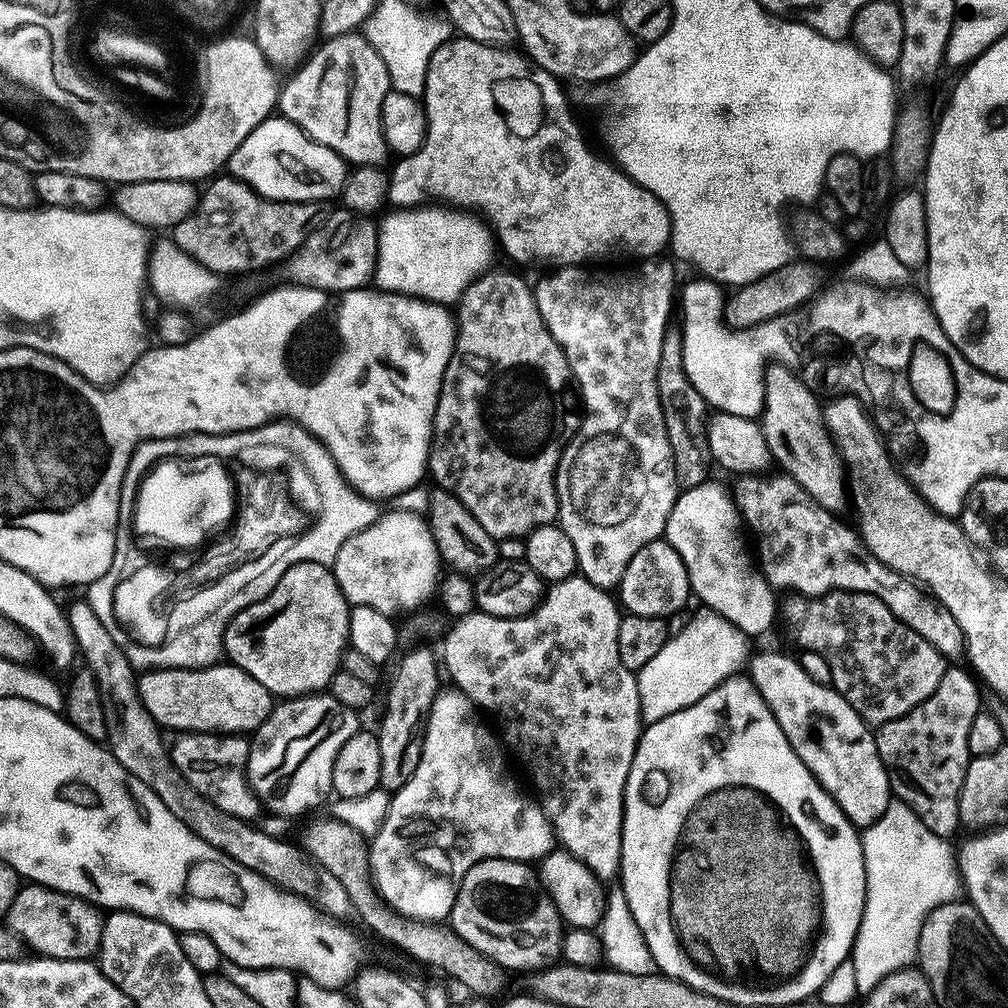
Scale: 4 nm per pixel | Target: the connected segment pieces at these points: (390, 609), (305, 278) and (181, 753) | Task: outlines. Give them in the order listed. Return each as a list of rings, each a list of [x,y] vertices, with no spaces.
[[[388,512],[385,516],[383,513],[369,528],[356,532],[344,541],[334,565],[336,581],[349,605],[370,606],[391,617],[395,617],[396,612],[409,614],[423,609],[428,604],[427,600],[437,595],[438,585],[442,580],[440,568],[442,569],[440,551],[436,549],[428,521],[423,515],[415,516],[412,512]]]
[[[347,210],[339,211],[333,211],[324,225],[312,232],[301,248],[283,261],[284,276],[288,279],[285,281],[289,285],[339,294],[363,288],[373,279],[378,251],[377,225],[372,225],[371,219],[353,215]]]
[[[181,732],[175,738],[177,740],[170,744],[172,761],[186,782],[226,814],[245,822],[255,821],[260,804],[248,786],[249,741],[244,741],[247,739],[240,734],[216,735],[210,732]]]

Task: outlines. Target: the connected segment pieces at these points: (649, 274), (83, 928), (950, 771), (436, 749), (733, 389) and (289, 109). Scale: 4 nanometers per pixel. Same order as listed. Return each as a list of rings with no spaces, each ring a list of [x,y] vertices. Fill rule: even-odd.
[[[649,258],[633,263],[631,266],[616,266],[611,272],[608,266],[560,266],[549,276],[541,278],[537,284],[534,284],[536,293],[536,301],[538,302],[538,310],[542,314],[542,318],[548,327],[548,333],[552,335],[558,342],[558,346],[566,354],[568,365],[572,367],[572,375],[575,383],[578,385],[578,396],[582,401],[584,412],[594,412],[596,416],[606,416],[604,418],[604,430],[596,430],[596,432],[588,432],[588,430],[579,430],[579,435],[588,443],[580,448],[580,453],[570,460],[571,468],[578,468],[578,476],[576,482],[566,482],[566,495],[560,501],[560,514],[558,517],[559,527],[563,528],[564,533],[570,538],[570,542],[574,542],[574,550],[576,551],[576,563],[578,565],[579,575],[585,576],[587,580],[594,586],[598,586],[601,590],[614,589],[621,583],[623,577],[627,574],[627,567],[630,566],[630,558],[634,558],[634,554],[638,554],[638,550],[642,550],[642,546],[646,546],[652,540],[661,539],[664,536],[664,527],[670,518],[670,510],[676,505],[678,495],[678,485],[676,483],[676,471],[674,470],[674,462],[672,461],[672,451],[670,450],[670,442],[666,438],[666,426],[662,418],[662,406],[658,398],[658,386],[656,385],[656,375],[658,374],[658,362],[662,354],[662,342],[664,341],[664,331],[668,329],[672,312],[672,295],[677,295],[678,284],[676,288],[676,272],[672,269],[672,264],[665,258]],[[626,410],[630,410],[630,428],[626,428]],[[608,430],[614,430],[614,438],[617,441],[612,448],[612,453],[608,456]]]
[[[31,882],[25,883],[17,892],[14,902],[8,908],[6,919],[8,919],[7,927],[16,933],[25,945],[33,944],[40,956],[49,956],[52,960],[92,960],[99,953],[105,922],[105,917],[97,905]]]
[[[945,667],[942,682],[938,682],[930,698],[906,714],[879,725],[874,732],[876,752],[888,771],[891,795],[910,806],[930,831],[945,838],[952,838],[962,828],[960,791],[970,759],[966,737],[970,735],[970,722],[982,711],[977,681],[968,672]]]
[[[459,690],[452,692],[437,691],[436,700],[432,703],[432,708],[428,712],[428,726],[424,730],[424,745],[422,754],[418,762],[418,770],[414,770],[414,778],[406,782],[406,786],[397,791],[388,805],[388,817],[380,827],[379,832],[371,837],[369,856],[372,862],[372,876],[379,889],[381,896],[397,912],[404,916],[411,916],[414,920],[426,920],[429,922],[440,922],[452,915],[452,901],[456,898],[456,890],[460,887],[462,878],[480,860],[523,860],[525,862],[536,862],[553,851],[558,837],[554,831],[547,813],[540,807],[535,799],[524,796],[522,789],[516,785],[514,777],[508,773],[508,760],[504,757],[505,749],[501,741],[476,717],[478,713],[477,705],[472,703],[472,699],[466,693]]]
[[[697,278],[698,280],[692,280],[688,285],[683,285],[682,296],[684,292],[684,320],[682,319],[682,327],[684,330],[684,369],[688,371],[688,377],[690,382],[694,382],[694,386],[698,391],[703,394],[704,400],[716,410],[721,412],[729,412],[735,416],[747,416],[749,418],[756,418],[761,415],[764,411],[764,373],[760,369],[760,364],[747,364],[746,362],[740,361],[738,359],[738,350],[734,350],[734,345],[732,345],[732,340],[728,340],[728,335],[726,335],[726,330],[728,325],[724,320],[724,305],[726,301],[726,292],[723,287],[714,280],[709,280],[707,278]]]
[[[347,32],[344,36],[334,36],[323,42],[325,44],[320,49],[317,47],[292,74],[292,81],[285,88],[283,85],[279,89],[279,115],[297,124],[312,140],[316,140],[322,146],[330,146],[330,150],[337,152],[349,165],[383,165],[383,160],[390,156],[382,124],[382,102],[390,91],[386,66],[363,34]]]

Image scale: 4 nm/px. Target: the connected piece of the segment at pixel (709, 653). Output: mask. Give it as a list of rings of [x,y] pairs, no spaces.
[[[715,614],[703,615],[693,615],[688,625],[669,638],[662,646],[662,650],[658,650],[658,654],[654,654],[654,658],[650,658],[650,662],[646,662],[646,666],[642,666],[636,672],[636,685],[640,695],[640,714],[645,721],[661,720],[670,714],[689,708],[691,704],[698,702],[706,694],[710,694],[710,690],[717,688],[723,680],[737,675],[743,669],[740,668],[743,664],[745,667],[749,663],[749,637],[745,636],[722,616]]]

